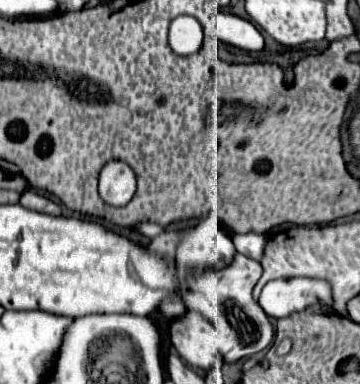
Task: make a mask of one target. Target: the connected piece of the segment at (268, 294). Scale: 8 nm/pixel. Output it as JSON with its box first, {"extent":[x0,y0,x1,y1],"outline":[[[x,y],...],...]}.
{"extent":[260,278,290,318],"outline":[[[286,278],[270,280],[260,294],[260,306],[270,318],[286,318],[290,316],[290,284]]]}

